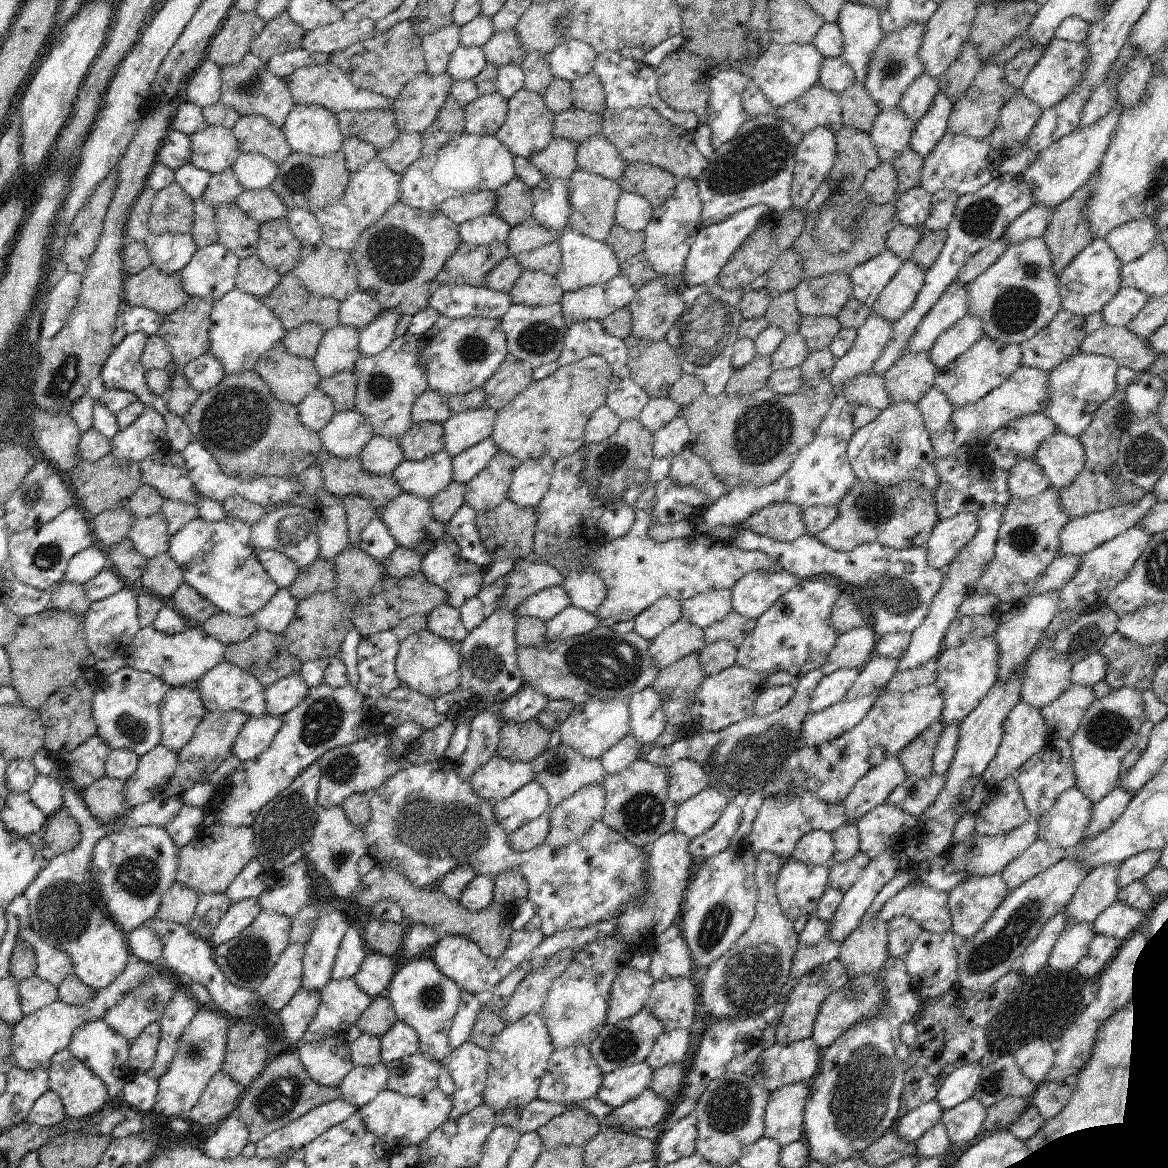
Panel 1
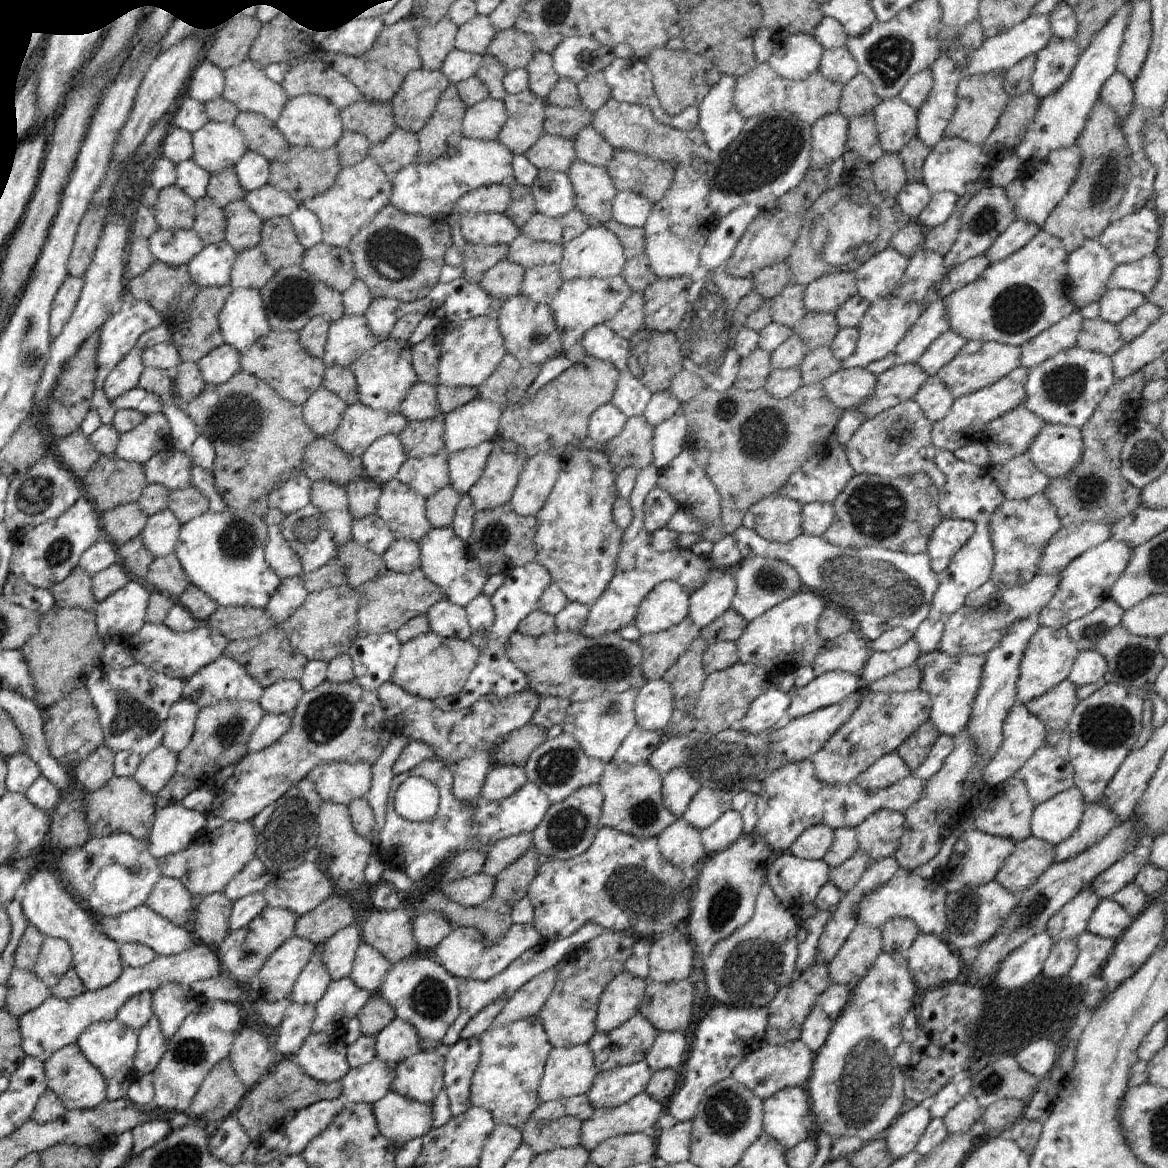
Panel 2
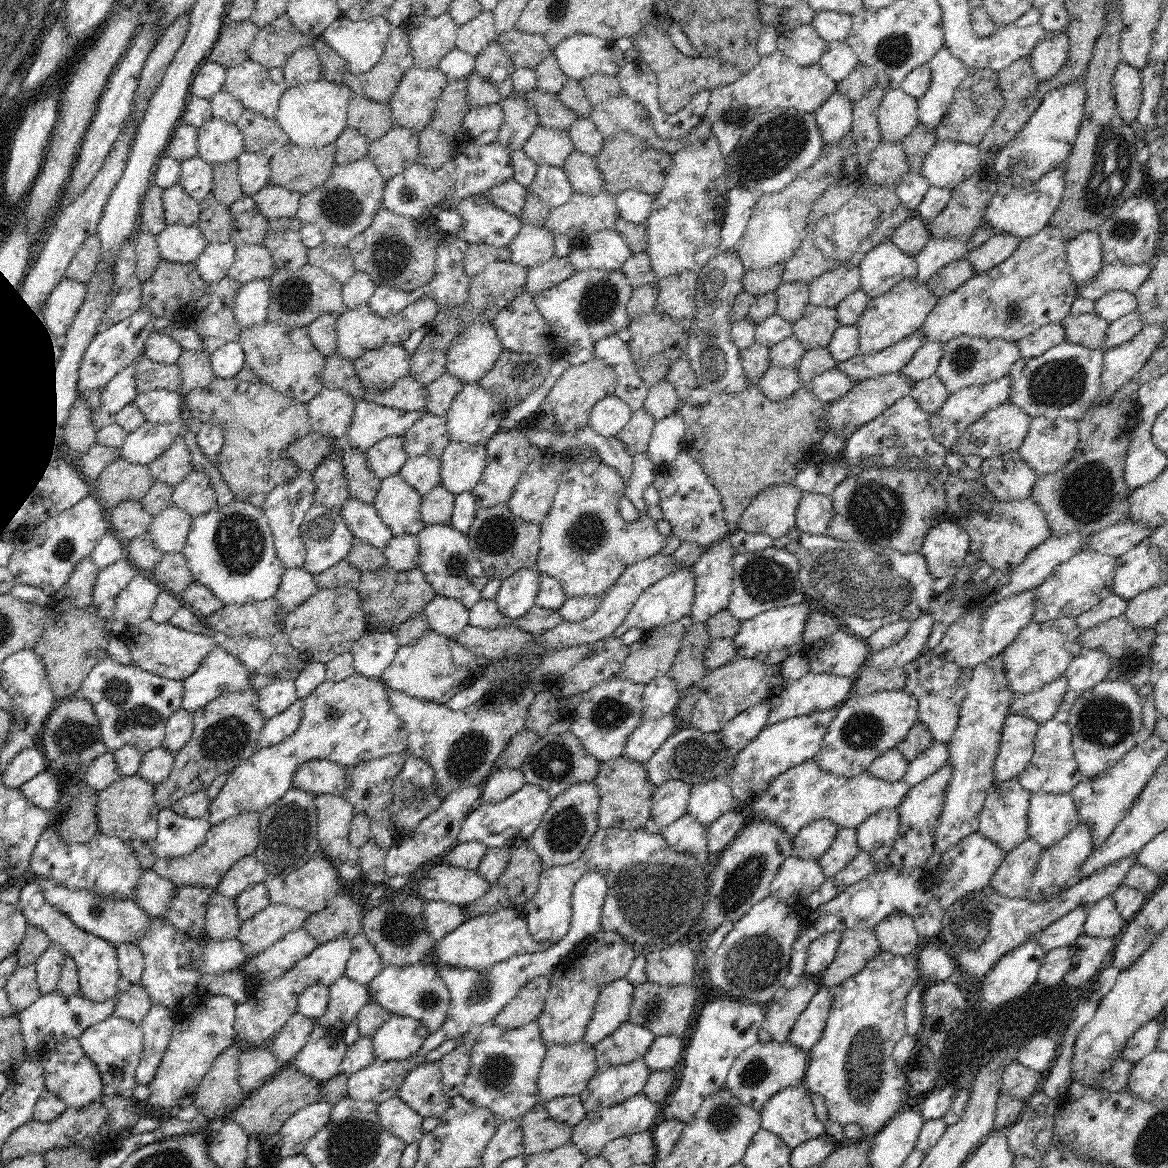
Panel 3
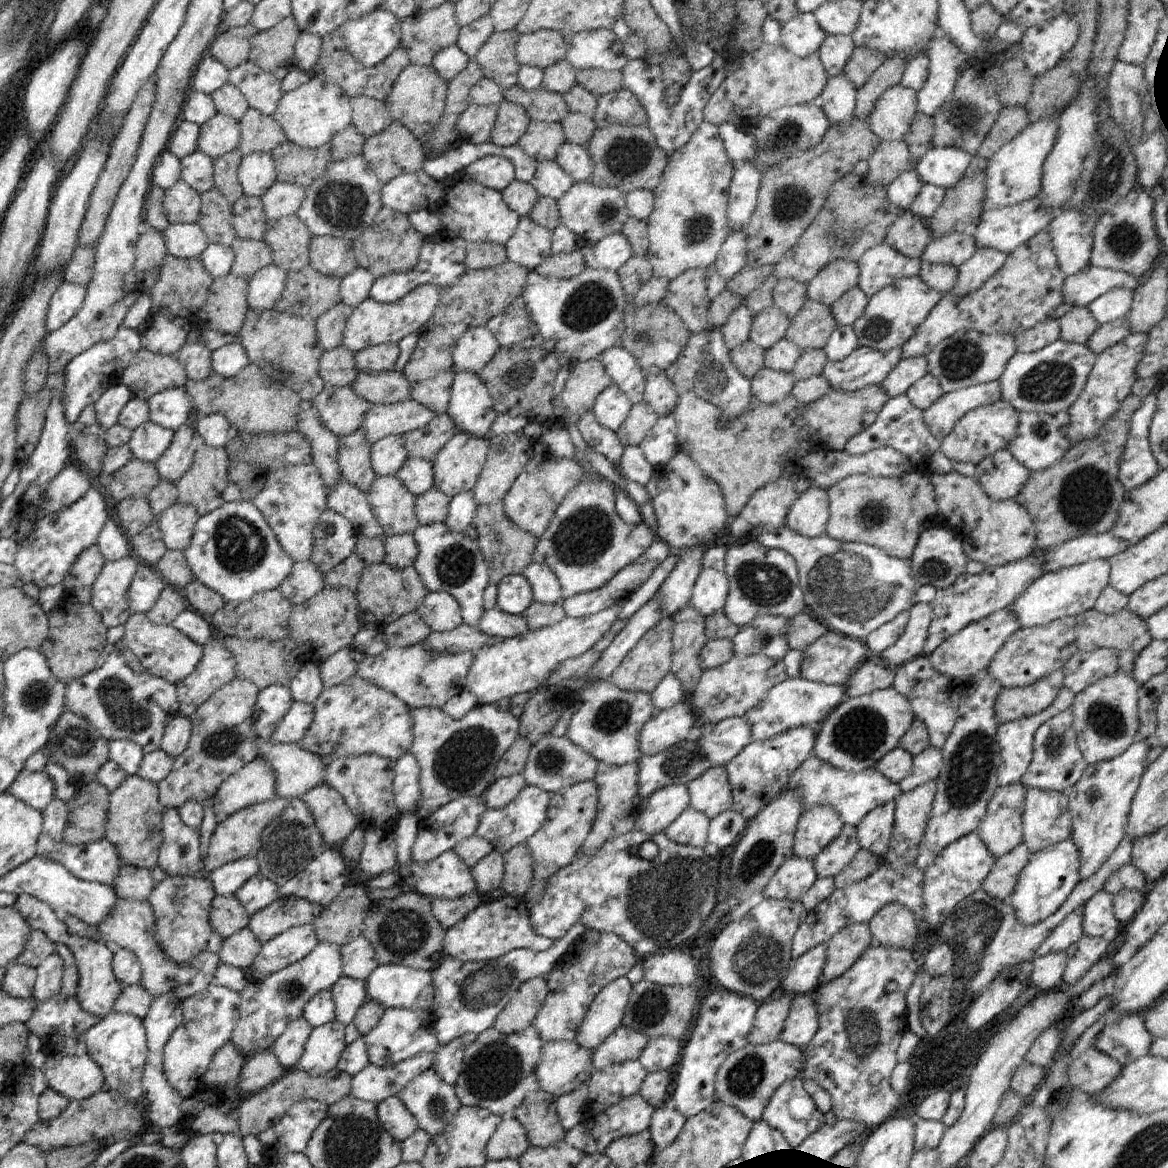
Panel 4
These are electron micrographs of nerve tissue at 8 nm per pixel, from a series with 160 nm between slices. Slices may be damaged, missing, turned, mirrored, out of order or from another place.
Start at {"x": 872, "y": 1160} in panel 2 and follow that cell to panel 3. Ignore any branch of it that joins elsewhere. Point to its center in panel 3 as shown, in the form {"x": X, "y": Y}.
{"x": 853, "y": 1160}

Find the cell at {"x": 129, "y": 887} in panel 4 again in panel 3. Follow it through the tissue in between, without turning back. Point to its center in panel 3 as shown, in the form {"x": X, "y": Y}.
{"x": 154, "y": 894}

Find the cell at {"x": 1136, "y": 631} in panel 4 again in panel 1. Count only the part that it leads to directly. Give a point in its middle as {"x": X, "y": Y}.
{"x": 1129, "y": 665}

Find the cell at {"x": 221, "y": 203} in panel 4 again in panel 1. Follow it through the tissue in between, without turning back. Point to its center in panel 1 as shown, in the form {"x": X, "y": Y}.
{"x": 205, "y": 234}

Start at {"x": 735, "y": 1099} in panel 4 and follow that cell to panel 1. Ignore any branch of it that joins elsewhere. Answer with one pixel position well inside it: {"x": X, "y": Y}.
{"x": 782, "y": 1064}

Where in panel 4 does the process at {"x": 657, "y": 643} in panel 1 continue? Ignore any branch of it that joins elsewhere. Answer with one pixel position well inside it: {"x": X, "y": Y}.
{"x": 650, "y": 662}

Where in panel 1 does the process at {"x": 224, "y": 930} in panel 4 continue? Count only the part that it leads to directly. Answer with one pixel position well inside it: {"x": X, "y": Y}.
{"x": 211, "y": 908}

